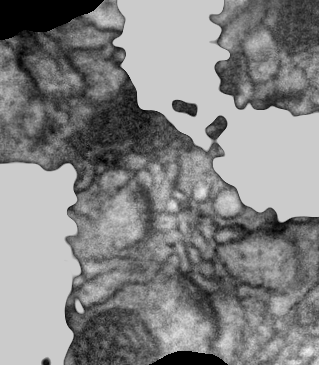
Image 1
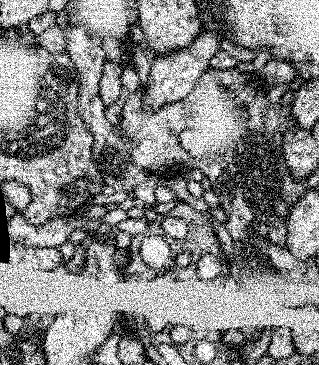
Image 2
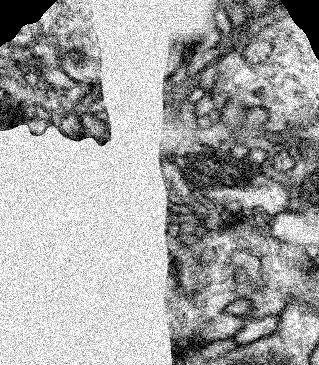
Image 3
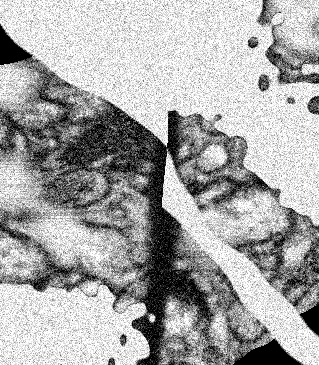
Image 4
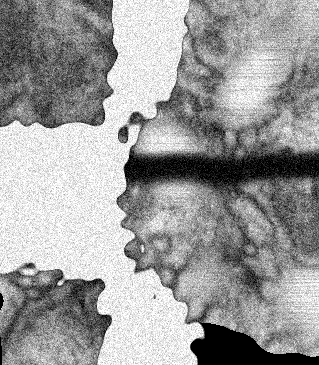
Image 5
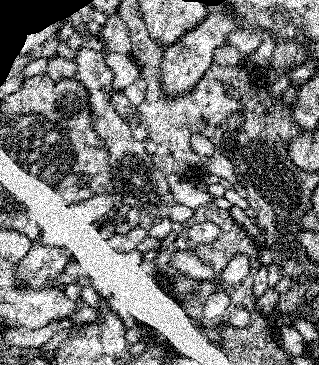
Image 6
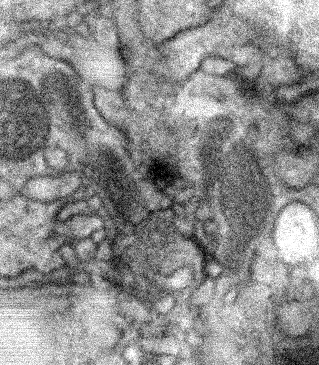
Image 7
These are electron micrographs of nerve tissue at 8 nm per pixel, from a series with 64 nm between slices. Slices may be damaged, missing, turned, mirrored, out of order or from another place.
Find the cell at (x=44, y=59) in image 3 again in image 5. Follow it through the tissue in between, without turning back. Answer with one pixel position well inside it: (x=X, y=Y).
(x=195, y=16)

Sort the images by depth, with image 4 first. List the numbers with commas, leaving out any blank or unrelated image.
4, 1, 2, 6, 7, 5, 3

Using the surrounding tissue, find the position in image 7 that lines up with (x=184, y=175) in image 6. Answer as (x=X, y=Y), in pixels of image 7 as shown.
(x=149, y=174)

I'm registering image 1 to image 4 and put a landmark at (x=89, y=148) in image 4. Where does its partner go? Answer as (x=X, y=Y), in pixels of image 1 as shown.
(x=89, y=136)

